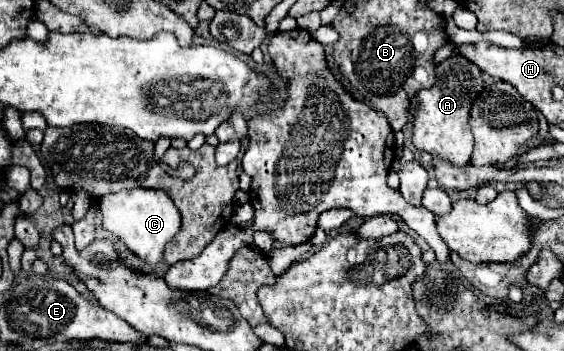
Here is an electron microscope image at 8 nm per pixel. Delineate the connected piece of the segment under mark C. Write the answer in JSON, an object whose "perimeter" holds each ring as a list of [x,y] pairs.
{"perimeter":[[[138,187],[110,193],[100,199],[100,213],[102,227],[120,237],[130,251],[134,251],[140,259],[144,259],[150,265],[156,265],[162,259],[164,245],[180,229],[180,211],[162,189]]]}

